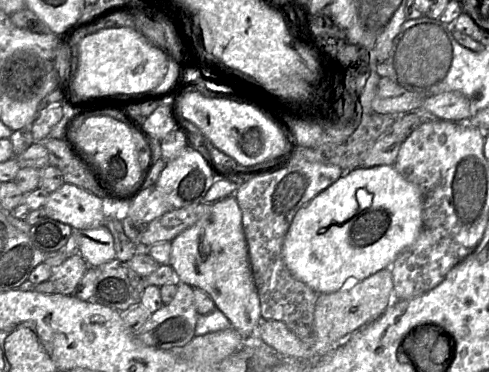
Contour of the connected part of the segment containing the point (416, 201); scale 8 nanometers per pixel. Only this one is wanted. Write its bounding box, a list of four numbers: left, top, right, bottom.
[282,165,423,294]

